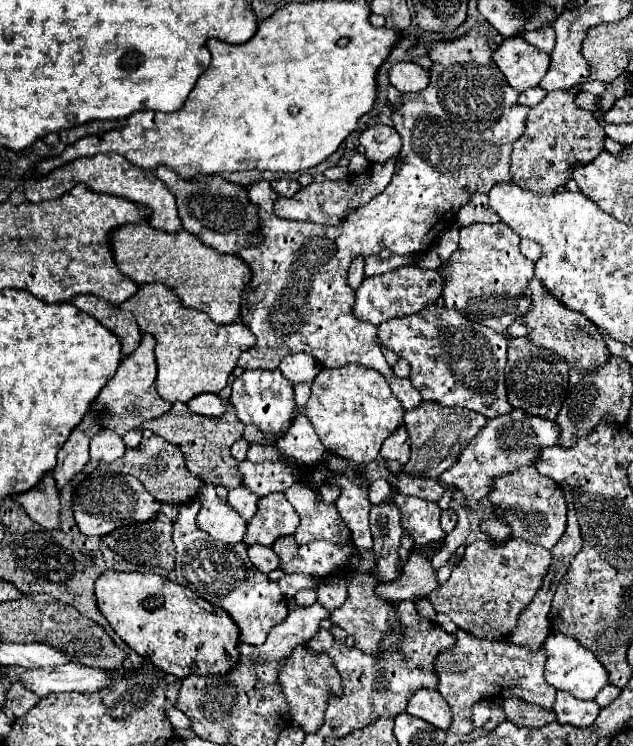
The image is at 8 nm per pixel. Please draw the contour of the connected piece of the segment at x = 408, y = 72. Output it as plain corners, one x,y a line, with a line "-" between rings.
397,63
391,69
391,85
399,91
399,93
415,93
421,91
429,85
429,77
431,73
423,67
419,67
417,63

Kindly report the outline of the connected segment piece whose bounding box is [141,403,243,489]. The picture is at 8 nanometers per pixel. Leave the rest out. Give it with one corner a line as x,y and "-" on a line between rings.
175,403
167,413
145,421
141,429
151,429
155,435
167,439
171,445
179,447
185,455
187,469
203,479
205,483
213,485
225,485
227,489
235,489
241,485
241,475
237,469
237,461
231,455
231,445
243,437
243,423
235,415
235,409
231,405
227,407
227,413
221,417
203,417
197,413
191,413
191,409
183,403

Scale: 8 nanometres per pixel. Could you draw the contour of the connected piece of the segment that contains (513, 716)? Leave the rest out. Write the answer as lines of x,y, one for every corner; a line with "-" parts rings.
505,699
503,711
507,715
507,721
511,721
519,727
529,727
529,729
539,729
539,727
555,721
553,711
543,711
543,707
521,701
521,699

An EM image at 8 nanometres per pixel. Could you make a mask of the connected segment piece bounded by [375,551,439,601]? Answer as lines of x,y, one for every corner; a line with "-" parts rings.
415,551
409,555
407,563
403,565
403,573
395,583
381,583
375,589
375,595
387,599
387,601
401,601
401,599
413,599
417,595
427,597
433,589
437,589
437,577
431,567
431,561

